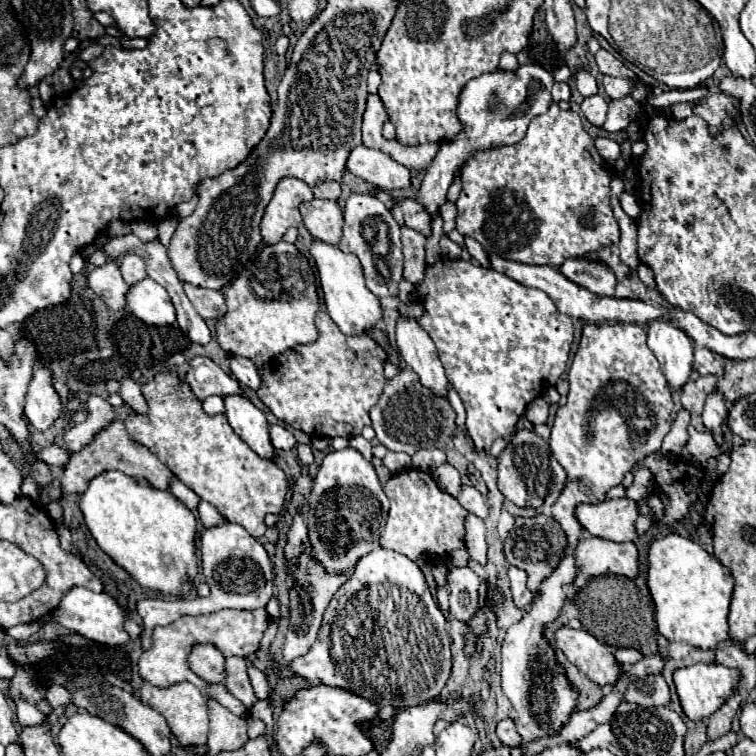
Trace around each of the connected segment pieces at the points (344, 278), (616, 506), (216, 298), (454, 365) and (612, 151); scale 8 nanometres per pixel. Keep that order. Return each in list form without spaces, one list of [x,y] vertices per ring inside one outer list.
[[[313,239],[309,253],[315,259],[315,267],[319,271],[325,309],[329,317],[339,325],[339,329],[345,335],[359,335],[375,327],[377,321],[381,319],[381,305],[379,299],[365,287],[359,259],[353,253],[343,253],[337,245],[329,245],[319,239]]]
[[[631,499],[579,503],[575,509],[575,517],[589,535],[619,543],[637,539],[633,523],[639,513],[637,503]]]
[[[183,283],[183,287],[185,287],[185,295],[189,297],[195,311],[203,319],[209,321],[209,319],[219,319],[221,315],[225,315],[225,299],[219,291],[193,287],[191,283]]]
[[[441,259],[435,265],[427,265],[419,297],[425,305],[425,315],[419,323],[435,341],[447,379],[465,405],[467,433],[477,449],[489,451],[497,437],[513,433],[519,417],[525,413],[525,407],[537,399],[543,389],[549,389],[559,381],[567,367],[573,343],[573,321],[559,313],[555,303],[543,291],[523,287],[507,275],[463,259]]]
[[[595,139],[595,147],[605,161],[615,161],[619,157],[619,145],[611,139]]]

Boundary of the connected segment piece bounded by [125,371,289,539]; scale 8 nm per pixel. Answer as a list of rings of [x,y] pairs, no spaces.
[[[165,371],[161,375],[155,375],[155,379],[145,383],[141,389],[147,399],[149,411],[147,415],[131,415],[125,419],[125,427],[131,439],[137,443],[143,443],[151,453],[155,453],[159,461],[173,471],[173,475],[177,475],[203,501],[211,503],[227,521],[239,523],[251,537],[261,539],[267,531],[263,523],[265,515],[269,513],[279,515],[283,509],[285,495],[289,491],[289,481],[285,471],[271,459],[263,459],[253,449],[249,449],[247,443],[235,435],[225,415],[213,415],[213,417],[205,415],[201,409],[201,401],[193,397],[189,387],[177,377],[177,373]]]

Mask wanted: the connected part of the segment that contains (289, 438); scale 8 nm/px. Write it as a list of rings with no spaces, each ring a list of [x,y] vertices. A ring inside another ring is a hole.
[[[271,425],[269,427],[269,435],[271,435],[271,443],[273,443],[275,449],[289,451],[297,443],[295,437],[293,437],[293,433],[285,425]]]

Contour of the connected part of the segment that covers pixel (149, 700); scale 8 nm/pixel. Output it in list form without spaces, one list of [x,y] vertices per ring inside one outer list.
[[[143,681],[141,685],[141,701],[149,707],[153,707],[155,711],[159,711],[165,719],[167,725],[171,729],[171,733],[177,737],[177,741],[181,745],[205,745],[207,743],[207,731],[209,731],[209,719],[207,719],[207,701],[203,697],[203,693],[193,685],[193,683],[179,683],[173,687],[155,687],[147,681]]]

